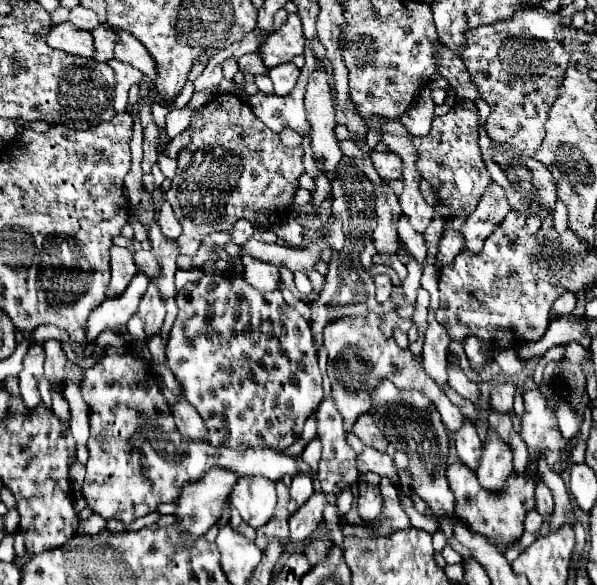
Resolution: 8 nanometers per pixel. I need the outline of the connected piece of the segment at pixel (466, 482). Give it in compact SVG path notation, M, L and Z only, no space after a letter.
M462 462L452 464L446 472L446 478L450 482L450 490L456 496L458 514L470 524L470 528L474 532L496 538L504 546L510 546L520 540L520 536L524 532L524 518L526 518L528 510L536 508L534 490L536 490L536 482L540 478L538 470L534 470L534 474L530 474L528 468L522 474L512 472L510 482L506 484L506 490L502 490L502 494L490 494L488 490L482 490L476 474L468 466L462 466Z

